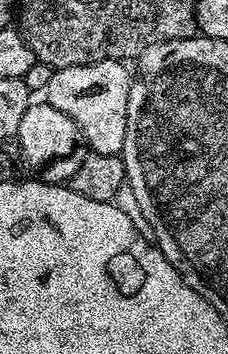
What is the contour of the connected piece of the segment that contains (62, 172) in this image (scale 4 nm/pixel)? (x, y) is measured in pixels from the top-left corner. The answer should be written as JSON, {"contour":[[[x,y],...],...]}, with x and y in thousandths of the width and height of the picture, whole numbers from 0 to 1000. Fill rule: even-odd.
{"contour":[[[171,280],[118,299],[110,325],[92,325],[92,347],[75,379],[75,407],[105,469],[136,475],[158,503],[219,523],[268,523],[307,514],[311,500],[373,460],[390,429],[382,398],[346,350],[285,314],[250,314],[250,302],[211,297],[202,282]]]}

